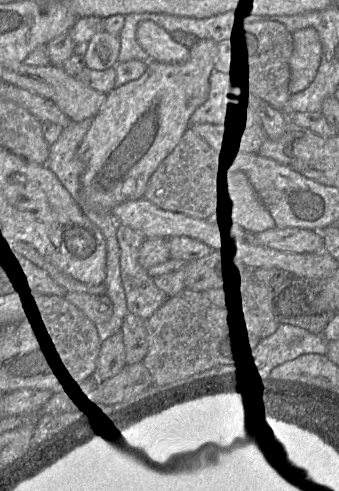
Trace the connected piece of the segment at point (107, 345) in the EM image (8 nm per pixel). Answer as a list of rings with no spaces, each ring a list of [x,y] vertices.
[[[118,332],[103,341],[95,367],[88,380],[97,376],[108,380],[120,372],[125,365],[124,343]]]

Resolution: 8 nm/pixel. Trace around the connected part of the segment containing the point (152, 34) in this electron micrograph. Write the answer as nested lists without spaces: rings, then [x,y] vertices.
[[[151,20],[138,26],[137,38],[152,60],[183,63],[190,57],[190,48],[175,40],[172,33]]]

